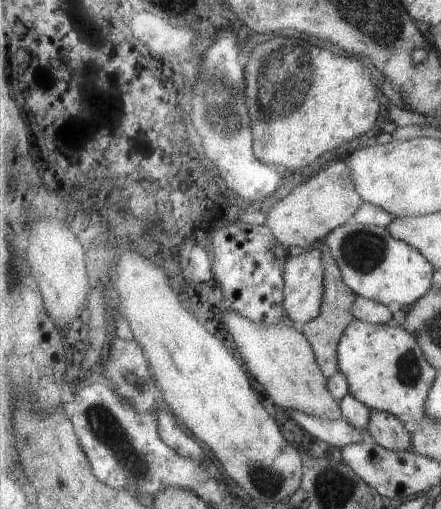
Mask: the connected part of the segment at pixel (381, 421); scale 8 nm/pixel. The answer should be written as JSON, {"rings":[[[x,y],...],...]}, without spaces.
{"rings":[[[373,411],[369,432],[373,435],[375,442],[387,450],[395,452],[412,451],[413,434],[406,430],[406,424],[402,420],[399,420],[398,417],[390,412]]]}

